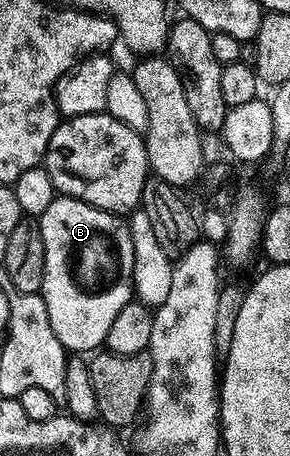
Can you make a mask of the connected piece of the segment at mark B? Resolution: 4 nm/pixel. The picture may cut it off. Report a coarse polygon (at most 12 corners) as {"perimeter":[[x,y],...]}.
{"perimeter":[[58,197],[40,294],[66,352],[133,298],[128,222]]}

